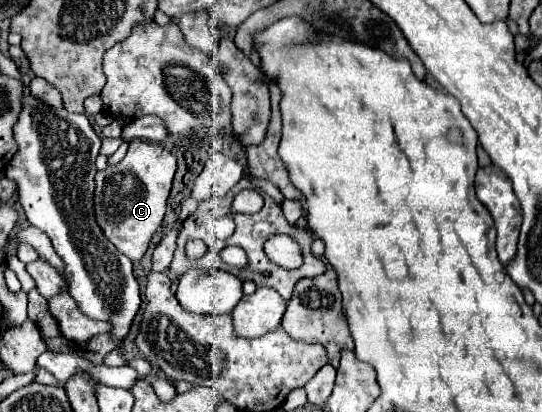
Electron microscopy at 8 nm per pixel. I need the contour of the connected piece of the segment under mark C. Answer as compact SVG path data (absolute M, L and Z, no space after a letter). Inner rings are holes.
M133 139L129 143L127 155L117 165L111 165L103 171L97 171L97 175L95 175L95 221L103 229L105 237L131 261L139 261L145 255L153 233L163 223L163 215L167 209L167 199L169 199L175 169L177 169L177 159L169 149L161 147L159 143Z

